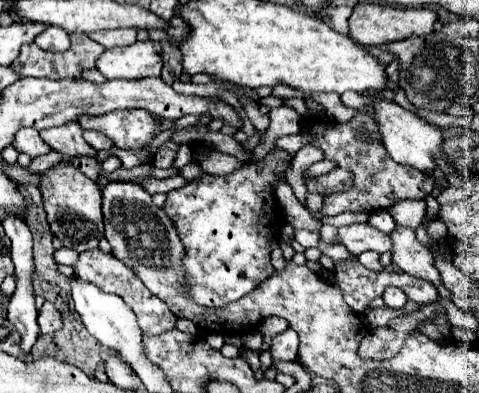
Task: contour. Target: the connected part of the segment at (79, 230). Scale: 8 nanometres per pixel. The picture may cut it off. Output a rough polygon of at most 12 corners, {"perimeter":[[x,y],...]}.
{"perimeter":[[68,160],[40,184],[54,236],[80,252],[104,238],[100,186]]}

